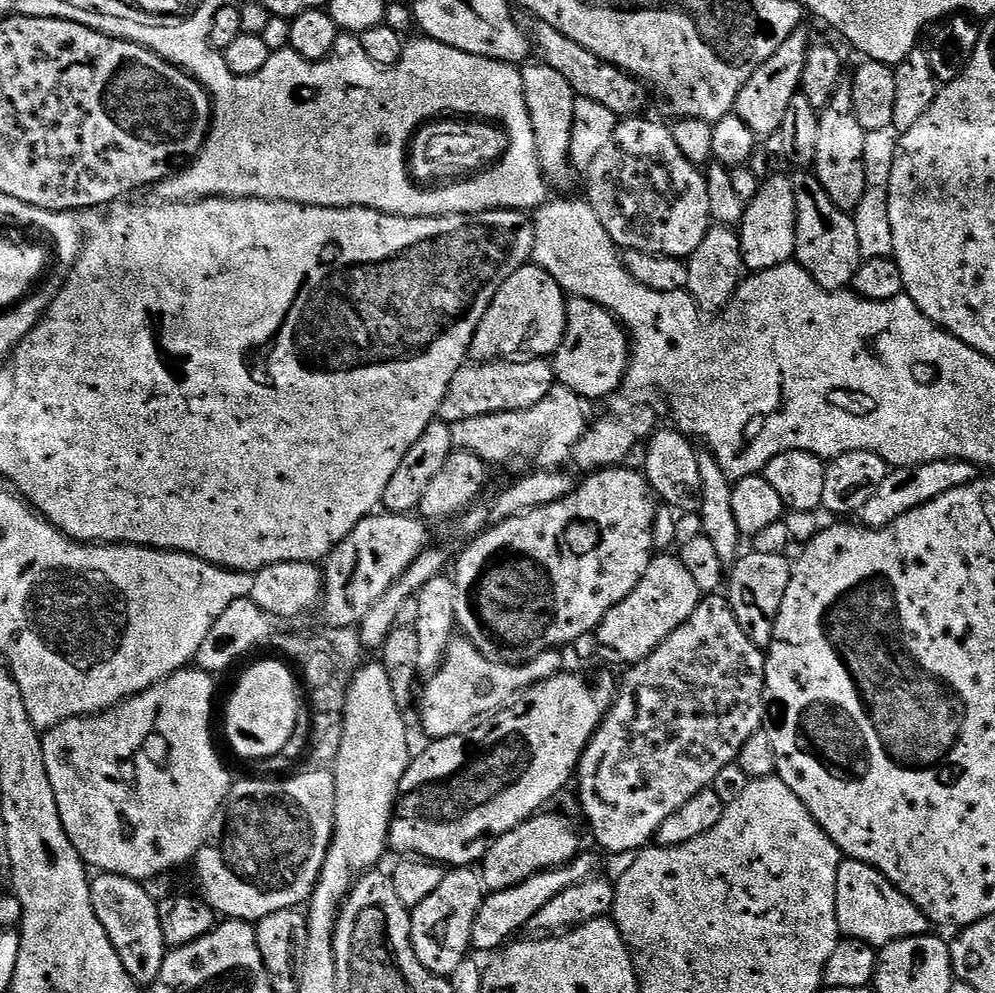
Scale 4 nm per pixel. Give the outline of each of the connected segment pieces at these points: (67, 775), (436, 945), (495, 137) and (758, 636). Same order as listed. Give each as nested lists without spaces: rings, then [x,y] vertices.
[[[181,670],[176,675],[152,685],[139,696],[131,697],[109,711],[74,720],[64,720],[55,728],[47,729],[43,733],[44,765],[48,771],[50,786],[54,790],[54,798],[58,802],[62,826],[85,865],[93,869],[96,867],[96,870],[117,872],[119,876],[128,876],[131,880],[144,882],[147,881],[147,876],[160,876],[163,872],[186,863],[187,860],[189,863],[195,857],[205,839],[204,831],[207,828],[209,831],[210,825],[217,819],[234,783],[234,776],[228,773],[227,766],[220,761],[220,756],[216,753],[215,746],[212,745],[212,695],[216,692],[212,680],[213,677],[207,672]]]
[[[460,866],[445,875],[442,886],[411,909],[412,948],[426,970],[439,977],[449,977],[458,964],[465,960],[472,948],[472,927],[476,912],[486,896],[481,877],[467,867]]]
[[[442,114],[442,126],[426,130],[414,148],[414,190],[420,194],[436,194],[436,176],[430,172],[436,170],[436,166],[442,170],[446,168],[446,160],[462,160],[466,158],[470,164],[484,162],[488,158],[494,158],[504,148],[502,131],[494,130],[488,124],[482,124],[476,120],[476,114]]]
[[[748,550],[731,565],[726,580],[726,599],[742,630],[751,640],[760,642],[763,641],[763,636],[765,639],[769,635],[770,625],[782,606],[782,598],[786,594],[793,569],[786,557],[784,554],[758,554]]]

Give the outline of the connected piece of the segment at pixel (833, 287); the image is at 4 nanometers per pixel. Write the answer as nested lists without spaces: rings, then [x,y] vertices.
[[[815,171],[800,172],[791,177],[792,200],[796,204],[795,263],[804,267],[813,282],[825,292],[839,293],[851,285],[854,274],[860,268],[860,244],[862,236],[858,224],[851,215],[835,208],[823,196],[823,188]]]

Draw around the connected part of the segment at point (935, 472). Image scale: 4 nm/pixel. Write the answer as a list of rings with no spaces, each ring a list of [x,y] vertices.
[[[939,460],[938,462],[926,462],[913,468],[898,468],[889,471],[886,482],[878,486],[874,498],[866,502],[858,513],[859,523],[866,528],[886,528],[898,518],[910,514],[918,506],[938,498],[955,488],[961,488],[971,484],[977,479],[977,465],[970,464],[966,460]]]

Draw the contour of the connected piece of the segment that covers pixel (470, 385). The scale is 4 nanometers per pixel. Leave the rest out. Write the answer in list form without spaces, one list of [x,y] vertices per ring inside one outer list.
[[[547,359],[546,361],[528,360],[525,364],[512,363],[516,362],[472,362],[460,368],[458,374],[454,374],[454,378],[442,398],[438,413],[439,419],[451,426],[466,418],[489,416],[495,412],[521,412],[527,408],[534,407],[538,402],[542,402],[546,398],[546,394],[554,386],[554,380],[552,380],[552,374],[554,374],[553,365]]]

